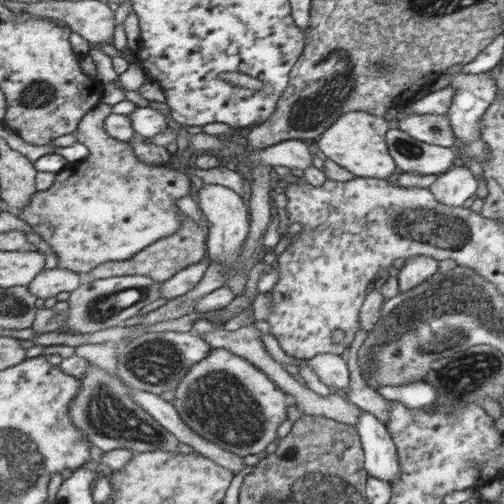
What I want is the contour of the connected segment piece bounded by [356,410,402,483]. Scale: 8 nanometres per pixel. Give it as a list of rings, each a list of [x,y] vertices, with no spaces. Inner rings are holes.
[[[362,410],[356,429],[365,454],[364,468],[369,476],[388,483],[396,480],[402,468],[396,445],[384,424],[373,414]]]

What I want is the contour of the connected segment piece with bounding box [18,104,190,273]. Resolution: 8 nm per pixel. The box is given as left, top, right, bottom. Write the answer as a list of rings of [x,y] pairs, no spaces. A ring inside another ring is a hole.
[[[99,104],[88,112],[74,132],[76,141],[88,147],[91,154],[84,162],[70,163],[55,176],[53,186],[39,191],[32,197],[29,206],[22,207],[18,218],[32,226],[56,254],[59,269],[77,273],[88,272],[108,261],[125,261],[164,236],[177,234],[182,228],[182,213],[176,206],[176,199],[186,197],[190,182],[186,174],[172,170],[166,165],[150,165],[138,159],[130,143],[115,140],[106,132],[105,121],[111,113],[108,104]]]

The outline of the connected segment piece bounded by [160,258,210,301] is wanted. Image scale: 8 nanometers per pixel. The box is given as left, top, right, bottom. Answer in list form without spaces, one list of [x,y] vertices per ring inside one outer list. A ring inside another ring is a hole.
[[[205,258],[200,263],[188,265],[187,268],[180,270],[168,280],[160,283],[160,298],[166,298],[169,301],[186,294],[200,282],[209,266],[210,262]]]

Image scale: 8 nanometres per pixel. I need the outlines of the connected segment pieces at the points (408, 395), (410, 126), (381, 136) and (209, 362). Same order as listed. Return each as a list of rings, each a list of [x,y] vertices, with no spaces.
[[[424,381],[404,384],[404,386],[380,386],[376,391],[388,401],[397,401],[410,410],[416,410],[435,402],[435,389],[432,384]]]
[[[407,113],[408,117],[400,122],[398,130],[406,132],[411,138],[419,142],[426,142],[435,146],[448,148],[456,144],[447,114]]]
[[[363,111],[348,112],[342,114],[334,124],[323,132],[318,146],[326,157],[338,166],[346,168],[356,177],[388,179],[399,171],[385,142],[389,129],[390,126],[383,117],[371,116],[370,113]]]
[[[225,348],[212,349],[192,365],[175,390],[171,404],[184,424],[210,444],[241,457],[256,455],[272,444],[292,402],[260,368],[252,366],[252,361]]]

